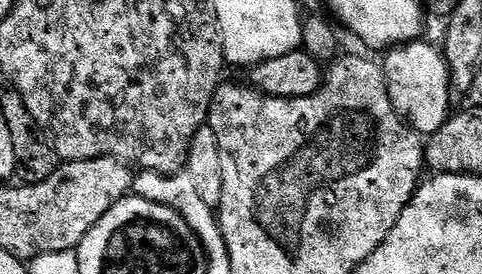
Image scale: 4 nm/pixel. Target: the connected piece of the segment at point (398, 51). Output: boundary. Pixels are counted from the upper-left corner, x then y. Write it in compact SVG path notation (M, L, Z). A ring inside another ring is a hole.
M425 42L399 45L382 60L384 77L388 80L388 94L394 110L408 127L421 134L437 132L450 115L448 98L448 63L439 47Z

